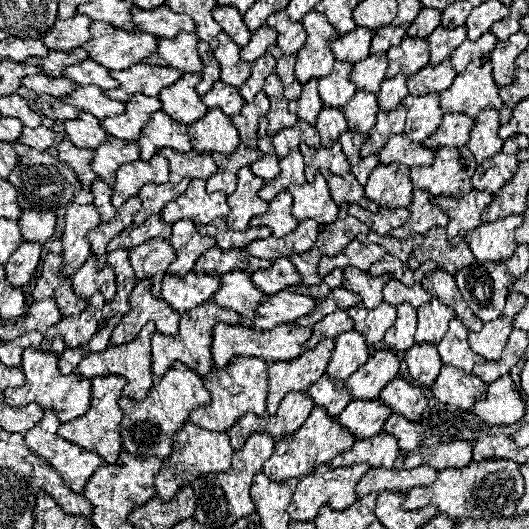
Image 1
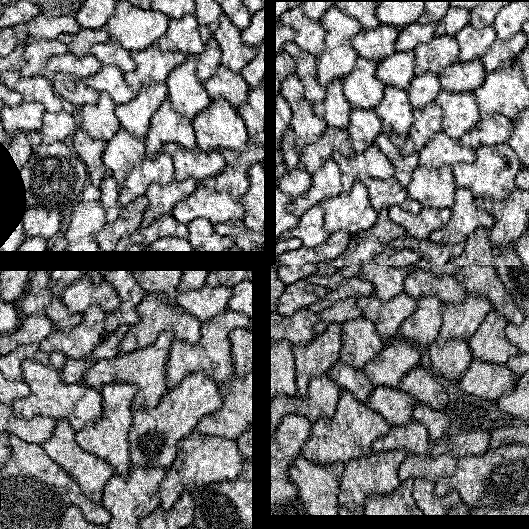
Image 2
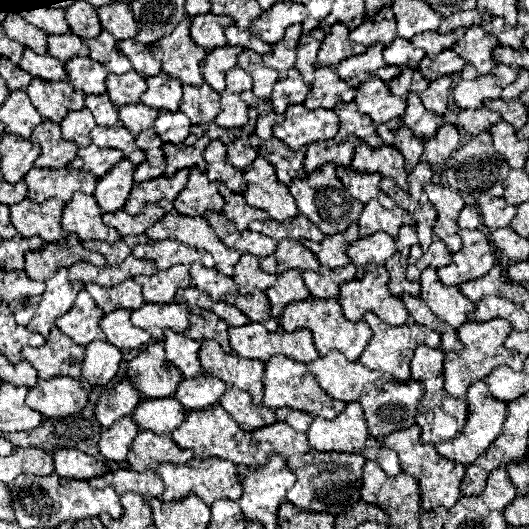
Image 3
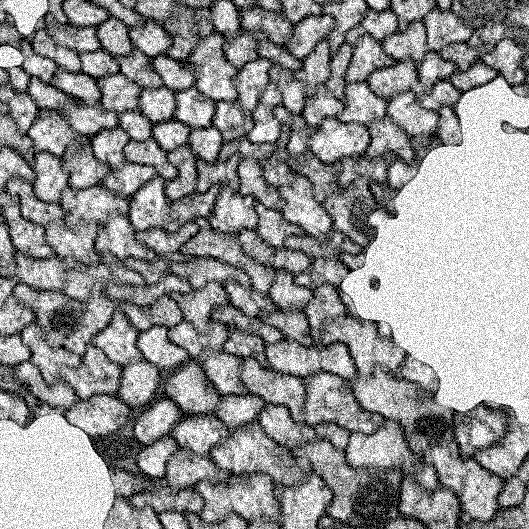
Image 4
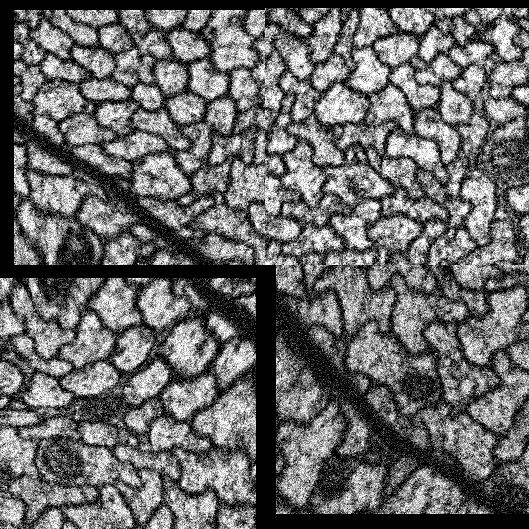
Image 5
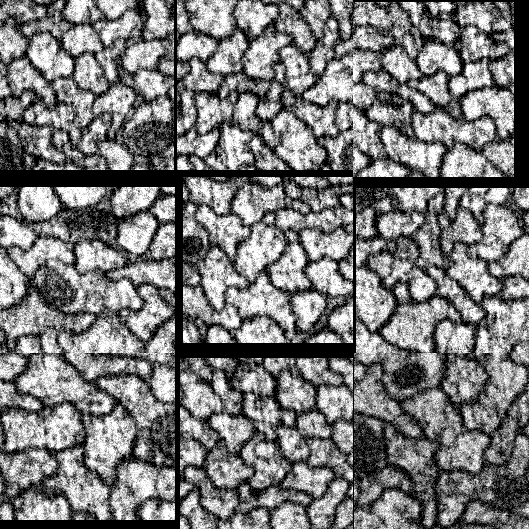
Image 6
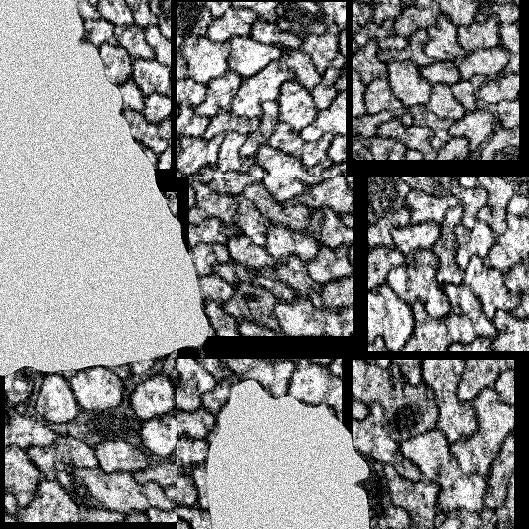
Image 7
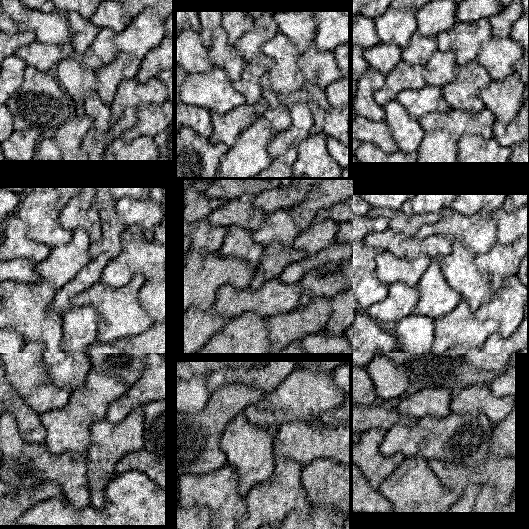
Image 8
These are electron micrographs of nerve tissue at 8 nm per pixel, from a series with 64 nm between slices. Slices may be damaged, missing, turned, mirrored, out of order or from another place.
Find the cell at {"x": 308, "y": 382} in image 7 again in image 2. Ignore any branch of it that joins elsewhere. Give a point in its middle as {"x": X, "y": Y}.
{"x": 241, "y": 403}

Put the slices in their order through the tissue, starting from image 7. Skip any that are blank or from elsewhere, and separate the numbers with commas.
7, 6, 8, 3, 4, 5, 1, 2

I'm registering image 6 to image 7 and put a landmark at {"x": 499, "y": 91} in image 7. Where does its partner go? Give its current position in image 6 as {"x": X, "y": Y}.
{"x": 139, "y": 57}

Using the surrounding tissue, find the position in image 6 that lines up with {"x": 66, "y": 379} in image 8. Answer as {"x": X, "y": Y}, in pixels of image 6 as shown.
{"x": 465, "y": 401}

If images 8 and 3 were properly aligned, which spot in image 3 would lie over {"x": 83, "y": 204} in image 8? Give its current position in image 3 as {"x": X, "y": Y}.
{"x": 425, "y": 240}

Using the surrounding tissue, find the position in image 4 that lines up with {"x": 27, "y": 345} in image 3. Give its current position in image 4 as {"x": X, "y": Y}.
{"x": 62, "y": 363}

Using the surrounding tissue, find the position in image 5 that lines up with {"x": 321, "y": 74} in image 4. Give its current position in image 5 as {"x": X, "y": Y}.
{"x": 330, "y": 39}

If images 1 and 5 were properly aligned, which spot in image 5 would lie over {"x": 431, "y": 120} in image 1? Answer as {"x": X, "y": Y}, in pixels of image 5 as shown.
{"x": 106, "y": 123}

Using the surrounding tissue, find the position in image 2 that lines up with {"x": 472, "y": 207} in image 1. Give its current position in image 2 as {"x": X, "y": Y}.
{"x": 519, "y": 207}

